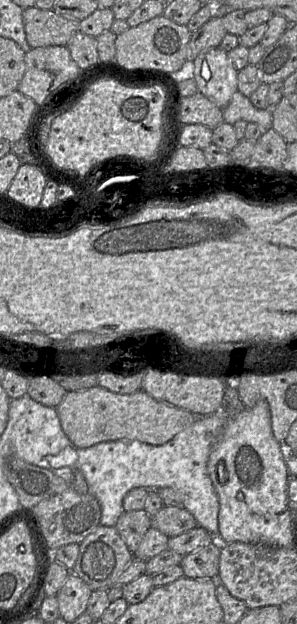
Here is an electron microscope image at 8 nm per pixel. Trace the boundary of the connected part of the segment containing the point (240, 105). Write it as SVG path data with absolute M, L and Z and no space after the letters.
M236 91L227 107L223 109L223 121L233 125L239 120L255 123L266 130L271 128L272 109L257 109L248 97Z

